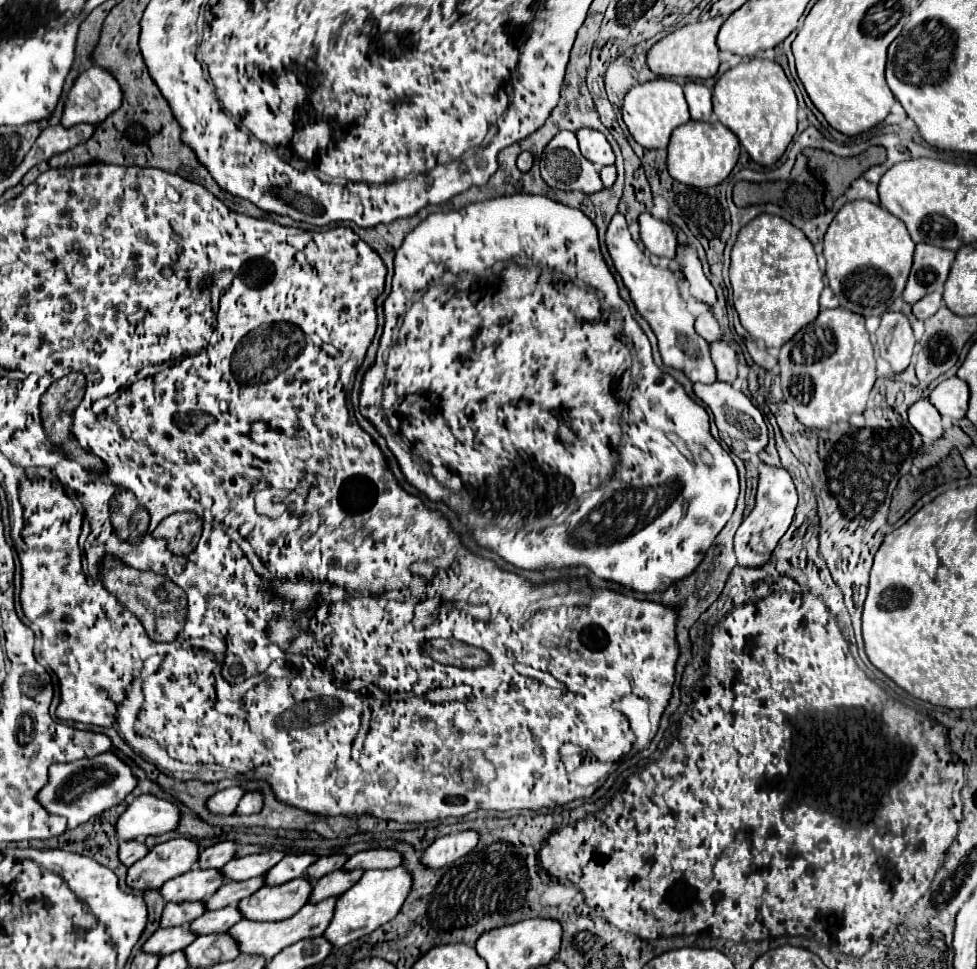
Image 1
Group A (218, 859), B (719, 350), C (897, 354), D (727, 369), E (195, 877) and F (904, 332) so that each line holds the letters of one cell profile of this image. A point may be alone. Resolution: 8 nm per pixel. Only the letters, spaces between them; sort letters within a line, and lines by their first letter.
A
B D
C F
E

